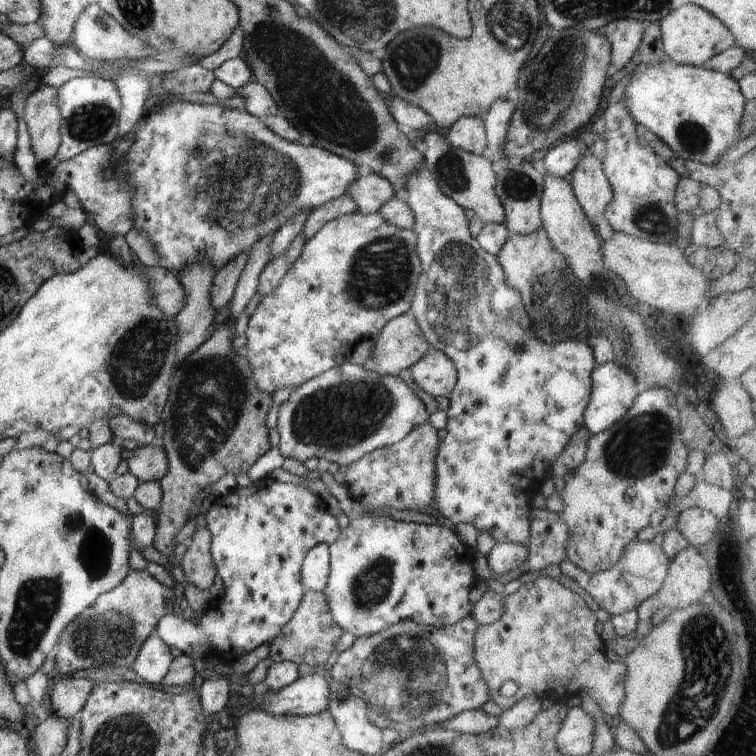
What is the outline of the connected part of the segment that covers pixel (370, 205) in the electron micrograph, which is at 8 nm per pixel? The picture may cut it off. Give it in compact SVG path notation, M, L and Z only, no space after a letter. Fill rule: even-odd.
M360 174L346 192L358 208L357 212L364 215L378 213L384 204L399 197L396 188L386 178L378 174Z

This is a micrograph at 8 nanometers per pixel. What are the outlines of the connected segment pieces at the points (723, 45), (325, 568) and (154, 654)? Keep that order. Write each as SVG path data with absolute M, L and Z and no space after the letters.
M680 6L660 21L665 53L678 65L704 67L714 56L735 44L732 33L710 12L696 6Z
M326 543L317 544L306 553L302 563L302 582L306 590L323 591L330 574L330 552Z
M152 634L142 643L131 668L138 672L144 682L160 684L170 668L172 659L169 646L166 646L158 635Z

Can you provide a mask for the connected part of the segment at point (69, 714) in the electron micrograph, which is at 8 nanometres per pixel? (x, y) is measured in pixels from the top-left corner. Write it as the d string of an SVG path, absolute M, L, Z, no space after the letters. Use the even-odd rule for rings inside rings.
M62 678L51 683L48 692L51 698L51 714L70 721L84 708L85 701L95 686L91 679Z

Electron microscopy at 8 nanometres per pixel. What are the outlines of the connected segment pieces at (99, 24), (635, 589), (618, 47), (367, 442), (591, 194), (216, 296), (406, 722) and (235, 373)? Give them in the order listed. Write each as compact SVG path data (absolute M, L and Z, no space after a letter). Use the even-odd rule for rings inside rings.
M90 3L84 12L78 16L70 43L72 46L82 54L98 61L115 62L120 60L139 60L147 58L154 51L146 48L146 44L134 36L130 36L120 24L116 24L116 20L112 18L103 8L98 6L98 3Z
M636 538L624 547L618 564L604 572L589 573L568 559L563 560L559 566L562 573L575 580L580 588L584 588L598 602L600 608L606 610L608 614L619 615L629 610L636 610L644 600L660 590L669 564L670 560L664 554L662 546L654 541L641 541Z
M625 18L612 20L596 31L596 34L605 36L610 42L611 63L618 70L624 68L634 52L639 50L645 27L639 20Z
M344 361L301 384L278 408L276 430L280 436L278 447L284 458L293 458L304 463L309 458L325 458L339 465L349 465L377 448L400 442L413 428L424 424L429 414L422 400L398 375L380 376L375 369L367 370L362 365Z
M587 148L584 158L578 162L576 170L571 172L569 182L588 220L596 224L598 217L605 216L604 210L613 197L601 158L593 155Z
M240 254L234 260L230 260L228 264L224 264L217 269L210 291L212 306L216 310L229 304L228 301L234 296L238 279L246 266L246 262L248 262L248 256Z
M466 616L452 626L442 628L405 620L385 628L378 634L356 637L354 644L339 654L327 676L329 680L348 684L354 696L360 696L364 700L372 724L382 730L392 728L404 734L409 730L449 722L456 714L481 709L483 704L492 700L488 684L474 660L474 635L477 628L478 624L472 616Z
M232 323L220 324L208 340L177 364L171 376L168 400L164 405L161 420L165 428L162 448L168 456L168 472L159 482L162 486L162 504L156 512L158 516L153 545L168 557L169 562L177 545L176 535L188 524L196 495L219 479L223 480L227 474L247 474L248 469L271 447L266 419L272 395L264 394L254 384L248 360L232 348L233 331Z

